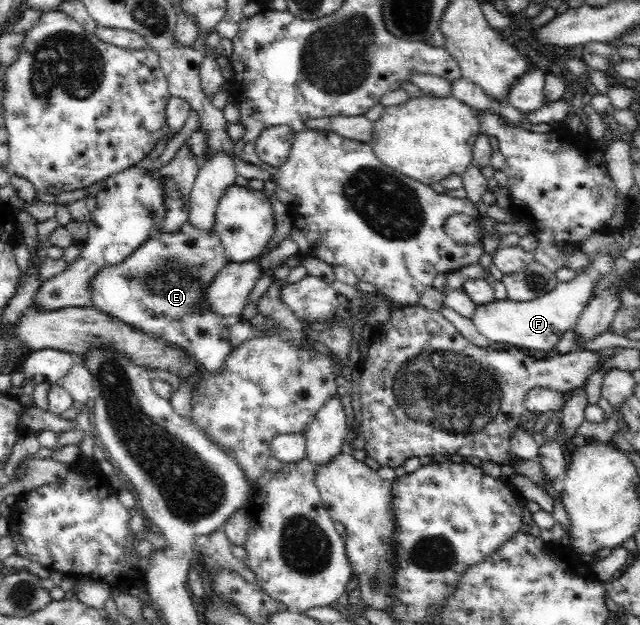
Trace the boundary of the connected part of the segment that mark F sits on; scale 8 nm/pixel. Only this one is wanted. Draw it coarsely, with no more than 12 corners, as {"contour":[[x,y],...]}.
{"contour":[[610,250],[539,299],[478,306],[480,335],[517,349],[557,350],[591,300]]}

